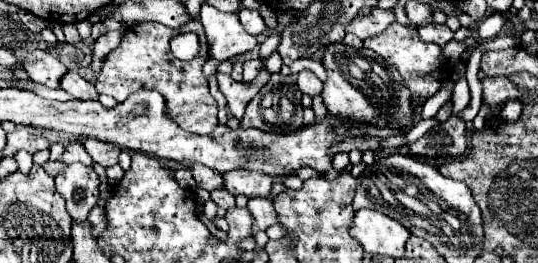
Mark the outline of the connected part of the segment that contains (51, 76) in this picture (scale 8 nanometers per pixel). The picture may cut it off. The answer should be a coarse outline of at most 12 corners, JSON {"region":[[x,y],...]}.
{"region":[[49,51],[25,57],[29,77],[57,89],[69,71]]}

